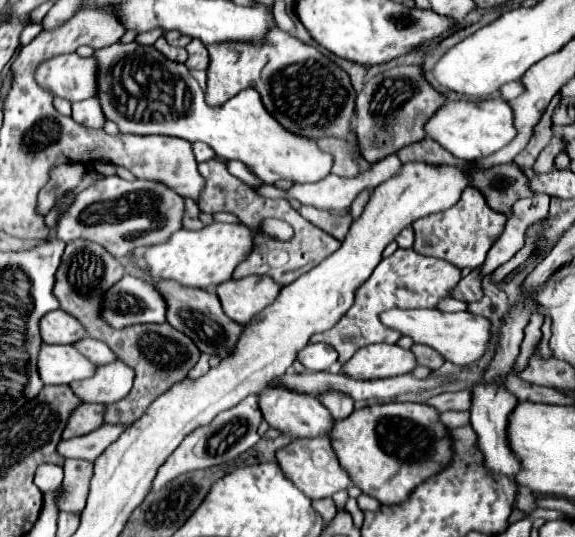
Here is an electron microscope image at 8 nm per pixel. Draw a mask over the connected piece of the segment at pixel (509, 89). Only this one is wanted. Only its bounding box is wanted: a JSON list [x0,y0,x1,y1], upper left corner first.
[500,82,522,100]

